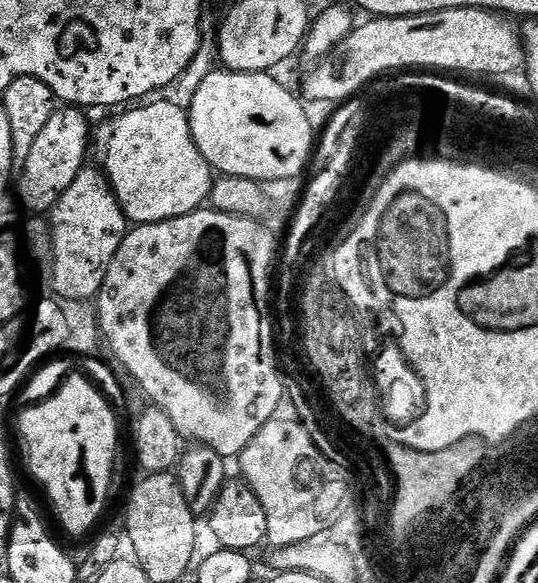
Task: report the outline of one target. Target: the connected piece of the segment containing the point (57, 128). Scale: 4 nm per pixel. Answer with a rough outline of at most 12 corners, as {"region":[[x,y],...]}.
{"region":[[81,108],[54,109],[17,194],[49,212],[86,169],[91,126]]}

